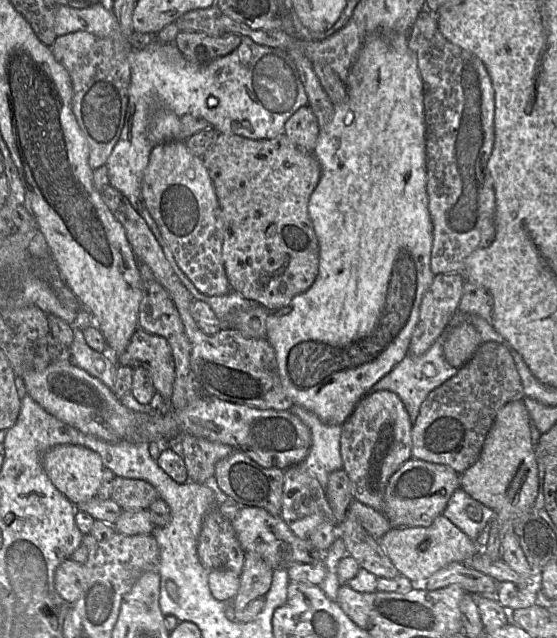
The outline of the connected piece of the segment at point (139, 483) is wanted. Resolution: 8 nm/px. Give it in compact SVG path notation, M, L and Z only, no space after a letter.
M115 476L110 499L123 510L148 510L160 497L155 487L147 481Z

